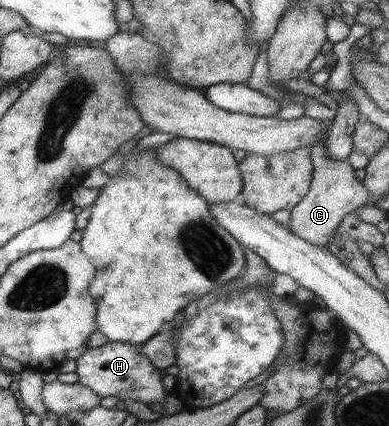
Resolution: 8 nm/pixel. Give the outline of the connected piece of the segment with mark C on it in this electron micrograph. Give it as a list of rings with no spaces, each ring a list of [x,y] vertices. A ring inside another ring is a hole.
[[[323,135],[310,149],[314,167],[313,179],[308,194],[292,209],[289,228],[296,236],[317,245],[325,246],[333,237],[343,218],[366,205],[370,191],[357,179],[356,169],[349,160],[334,160],[327,153],[327,135]]]

